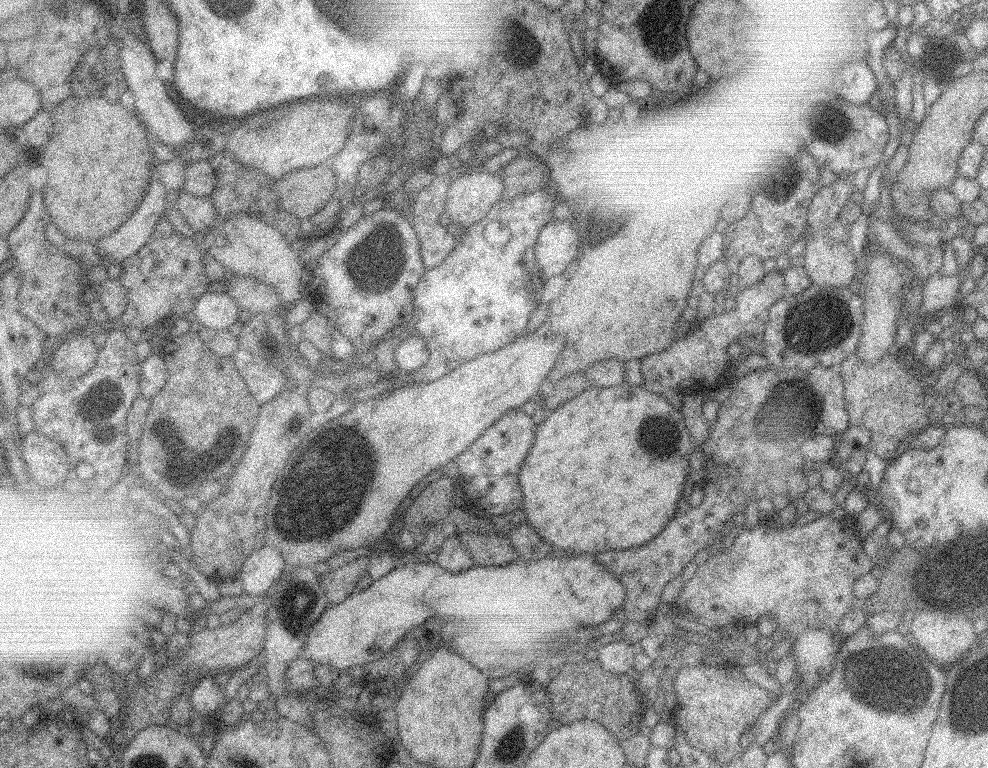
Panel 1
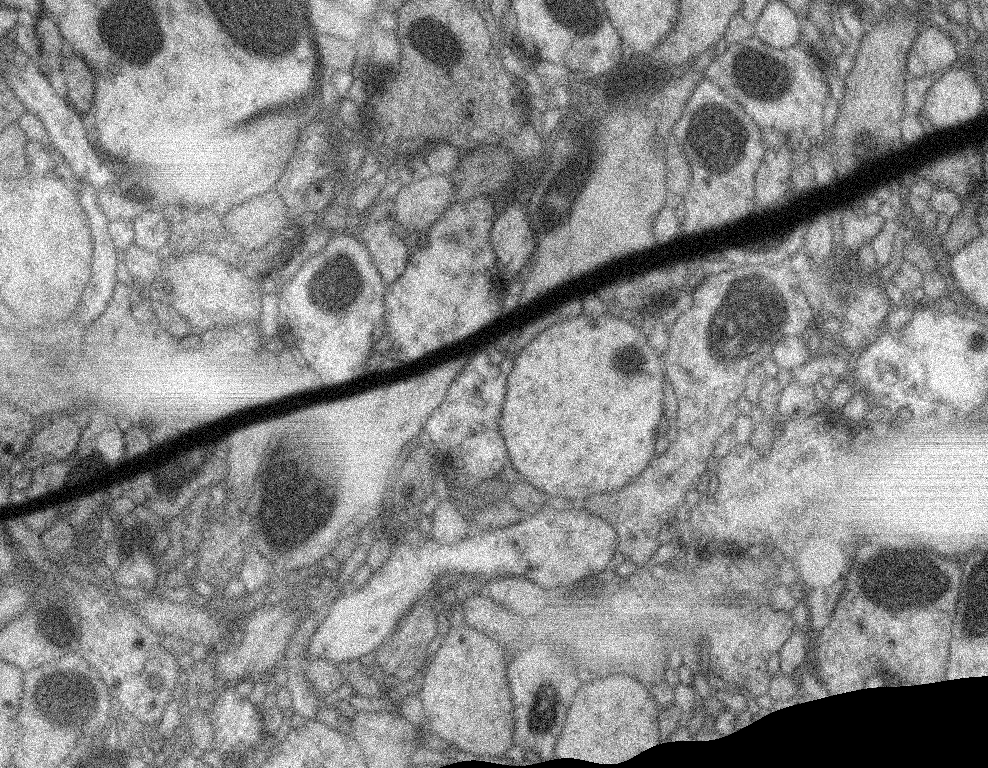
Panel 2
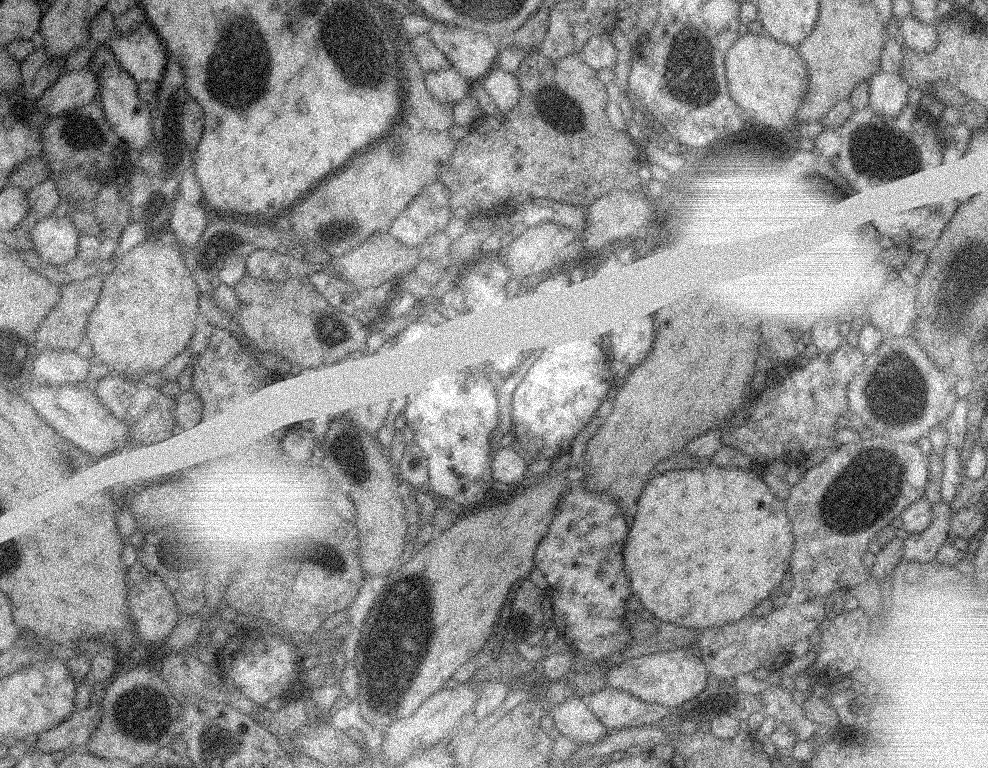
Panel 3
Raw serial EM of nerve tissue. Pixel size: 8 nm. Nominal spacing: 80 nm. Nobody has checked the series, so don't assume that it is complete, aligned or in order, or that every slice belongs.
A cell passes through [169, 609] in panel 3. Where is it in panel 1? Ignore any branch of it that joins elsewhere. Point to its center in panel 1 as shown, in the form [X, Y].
[49, 462]

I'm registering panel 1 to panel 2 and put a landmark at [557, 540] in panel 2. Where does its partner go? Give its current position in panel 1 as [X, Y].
[558, 588]

